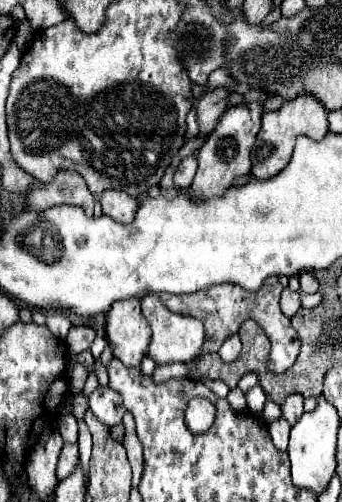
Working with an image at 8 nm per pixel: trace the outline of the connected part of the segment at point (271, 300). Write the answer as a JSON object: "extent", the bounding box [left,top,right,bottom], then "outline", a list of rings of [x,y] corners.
{"extent":[160,277,300,373],"outline":[[[276,277],[268,279],[268,283],[264,283],[264,287],[256,293],[248,293],[242,287],[234,285],[234,283],[226,283],[226,285],[214,285],[210,289],[192,293],[192,295],[172,295],[172,293],[162,293],[160,299],[162,303],[178,313],[178,315],[186,315],[186,317],[194,317],[198,321],[204,323],[206,327],[206,341],[202,347],[202,353],[212,353],[218,351],[220,345],[238,331],[238,327],[246,321],[246,319],[254,319],[264,333],[268,335],[270,343],[272,343],[272,351],[270,351],[270,369],[274,373],[282,373],[286,371],[290,365],[294,365],[296,357],[298,357],[298,349],[300,349],[300,341],[296,337],[296,331],[290,325],[290,319],[280,311],[280,293],[282,293],[282,285]]]}

